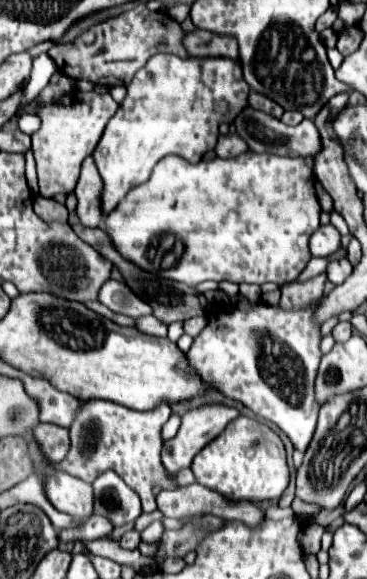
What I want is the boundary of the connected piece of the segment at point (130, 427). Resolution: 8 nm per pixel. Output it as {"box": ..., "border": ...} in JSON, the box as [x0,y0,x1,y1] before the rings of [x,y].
{"box":[55,399,177,513],"border":[[[103,399],[81,401],[81,409],[77,411],[75,421],[69,427],[71,449],[67,457],[55,465],[55,471],[65,471],[83,481],[95,481],[103,471],[113,469],[139,495],[145,513],[157,511],[153,485],[159,485],[161,489],[177,489],[167,479],[167,469],[163,467],[159,457],[163,447],[161,427],[169,419],[169,415],[169,403],[159,403],[151,411],[133,411]]]}

